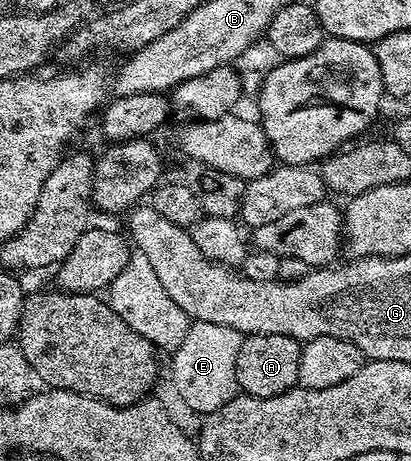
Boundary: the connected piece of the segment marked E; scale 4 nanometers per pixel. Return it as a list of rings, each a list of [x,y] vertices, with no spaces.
[[[190,321],[189,331],[183,344],[171,354],[173,360],[173,390],[181,402],[198,416],[204,416],[223,408],[223,404],[238,397],[239,387],[235,376],[235,360],[243,335],[235,328],[223,324]]]

